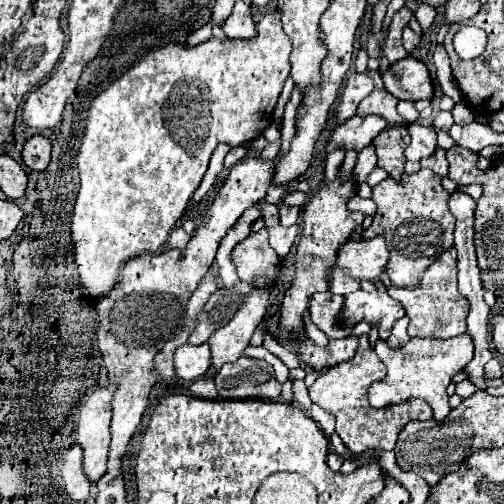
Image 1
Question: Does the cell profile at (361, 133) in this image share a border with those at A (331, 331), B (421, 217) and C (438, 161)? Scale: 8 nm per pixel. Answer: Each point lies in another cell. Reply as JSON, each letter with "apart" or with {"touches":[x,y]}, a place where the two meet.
{"A":"apart","B":"apart","C":"apart"}

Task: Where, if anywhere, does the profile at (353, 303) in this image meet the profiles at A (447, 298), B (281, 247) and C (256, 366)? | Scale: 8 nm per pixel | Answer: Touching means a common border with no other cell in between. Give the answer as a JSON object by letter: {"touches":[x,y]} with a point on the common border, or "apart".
{"A":{"touches":[397,301]},"B":"apart","C":"apart"}

